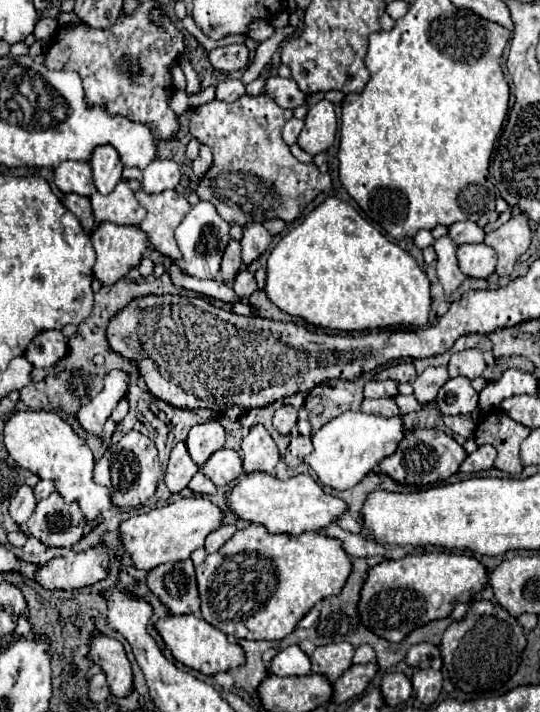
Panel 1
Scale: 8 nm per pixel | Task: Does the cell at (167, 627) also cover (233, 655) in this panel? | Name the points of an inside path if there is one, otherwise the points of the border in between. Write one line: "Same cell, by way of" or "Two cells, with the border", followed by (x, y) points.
Same cell, by way of (216, 653)

